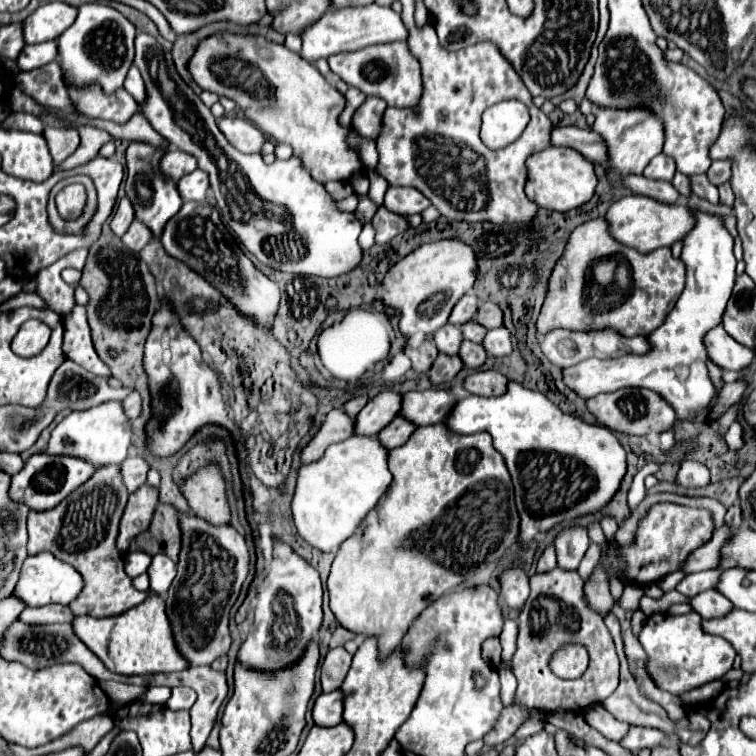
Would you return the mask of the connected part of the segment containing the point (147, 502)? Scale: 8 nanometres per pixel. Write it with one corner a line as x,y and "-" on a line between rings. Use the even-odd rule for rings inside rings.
140,486
140,490
130,494
128,506
120,520
120,532
116,538
116,548
122,554
126,554
132,538
136,538
136,534
148,528
156,502
158,502
158,490
152,486

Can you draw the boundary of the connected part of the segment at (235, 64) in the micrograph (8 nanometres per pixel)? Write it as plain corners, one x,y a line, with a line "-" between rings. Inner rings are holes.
216,34
212,38
206,38
198,46
196,54
190,60
190,72
202,90
216,92
218,96
228,96
230,100
236,100
236,104
242,106
246,118
252,120
262,132
266,132
276,142
292,146
294,156
310,172
312,180
320,184
326,184
330,180
348,182
352,176
364,172
364,164
358,150
348,144
348,136
354,128
340,124
340,114
346,106
346,98
324,80
316,66
308,64
298,54
290,52
284,44
268,42
260,36

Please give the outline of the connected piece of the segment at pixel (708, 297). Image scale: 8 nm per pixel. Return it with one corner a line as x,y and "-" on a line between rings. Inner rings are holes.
692,210
692,214
694,226
682,238
680,256
686,264
686,288
664,324
648,336
652,350
644,356
628,354
610,360
588,358
564,368
564,384
580,398
588,400
596,394
616,392
626,386
648,388
658,392
676,410
678,418
686,418
694,410
702,410
714,396
714,386
706,370
706,348
702,344
702,336
722,322
726,302
732,294
736,280
736,258
732,252
734,238
726,230
722,216
702,210

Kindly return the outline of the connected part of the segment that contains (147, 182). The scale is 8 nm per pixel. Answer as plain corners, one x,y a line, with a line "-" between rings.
132,142
126,150
126,160
128,160
126,196
130,198
130,202
134,206
136,220
140,220
152,232
152,238
162,236
166,222
172,216
176,216
182,206
182,198
176,190
176,182
170,182
168,178
162,178
162,174
158,174
158,158
162,158
162,154
164,154
162,150
156,150
144,142

